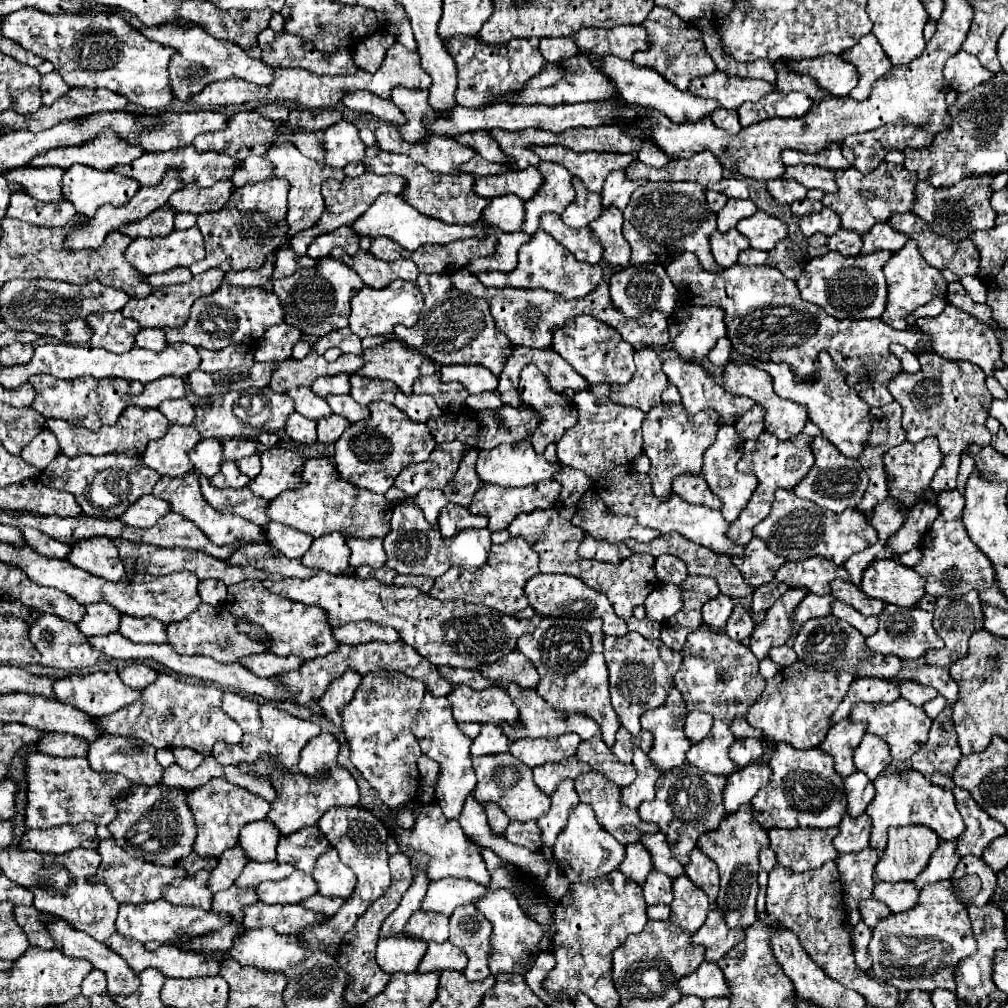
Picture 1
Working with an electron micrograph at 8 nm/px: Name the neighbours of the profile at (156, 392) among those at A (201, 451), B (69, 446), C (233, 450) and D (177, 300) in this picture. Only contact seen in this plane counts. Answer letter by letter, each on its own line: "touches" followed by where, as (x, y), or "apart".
A: apart
B: touches (142, 407)
C: apart
D: apart

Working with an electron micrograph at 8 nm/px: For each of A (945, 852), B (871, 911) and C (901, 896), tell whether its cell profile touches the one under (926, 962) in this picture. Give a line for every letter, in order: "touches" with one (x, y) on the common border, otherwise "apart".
A: touches (934, 882)
B: touches (881, 919)
C: touches (909, 907)

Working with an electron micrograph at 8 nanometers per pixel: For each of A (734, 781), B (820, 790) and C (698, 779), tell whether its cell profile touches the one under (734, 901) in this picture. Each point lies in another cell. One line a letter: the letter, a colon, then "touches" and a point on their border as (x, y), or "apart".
A: touches (737, 809)
B: touches (756, 819)
C: touches (709, 831)

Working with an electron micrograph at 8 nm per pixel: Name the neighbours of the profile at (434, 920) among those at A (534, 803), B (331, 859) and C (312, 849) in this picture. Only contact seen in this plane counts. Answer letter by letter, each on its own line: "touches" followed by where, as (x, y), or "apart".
A: apart
B: apart
C: apart

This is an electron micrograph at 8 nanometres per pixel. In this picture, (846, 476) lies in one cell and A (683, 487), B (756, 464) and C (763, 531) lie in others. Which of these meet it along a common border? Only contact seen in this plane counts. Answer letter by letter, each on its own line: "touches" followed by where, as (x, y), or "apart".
A: apart
B: touches (810, 468)
C: touches (820, 506)

